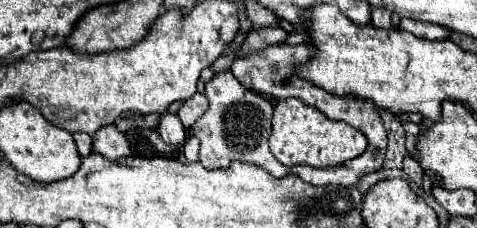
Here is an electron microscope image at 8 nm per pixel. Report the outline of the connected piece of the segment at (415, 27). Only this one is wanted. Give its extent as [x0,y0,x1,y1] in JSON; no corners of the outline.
[399,18,449,40]

